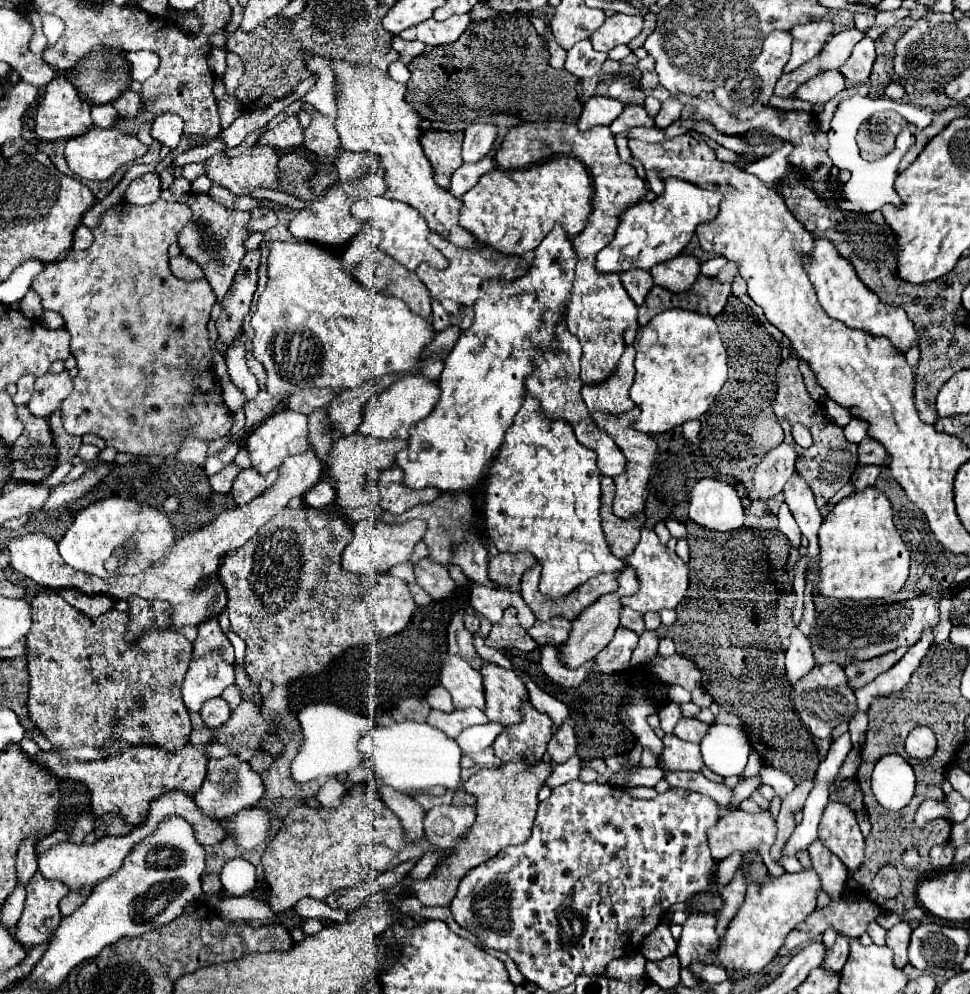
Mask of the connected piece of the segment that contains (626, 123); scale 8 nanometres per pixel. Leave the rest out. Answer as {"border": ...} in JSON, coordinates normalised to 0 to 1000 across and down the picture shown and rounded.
{"border":[[[648,107],[630,123],[628,131],[632,135],[638,135],[638,133],[644,133],[653,127],[675,127],[675,123],[667,113],[659,113],[659,111],[655,111],[655,107]]]}

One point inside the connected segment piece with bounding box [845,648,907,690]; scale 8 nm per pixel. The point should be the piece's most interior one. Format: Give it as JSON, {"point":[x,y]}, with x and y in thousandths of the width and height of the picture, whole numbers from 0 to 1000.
{"point":[885,677]}

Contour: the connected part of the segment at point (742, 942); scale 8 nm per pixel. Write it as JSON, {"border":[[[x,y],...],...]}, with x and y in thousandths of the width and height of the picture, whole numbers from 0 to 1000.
{"border":[[[836,873],[820,877],[820,879],[809,877],[803,883],[793,881],[793,883],[789,883],[789,891],[772,891],[770,899],[768,899],[768,907],[764,909],[760,922],[752,928],[747,944],[743,944],[743,948],[741,948],[739,964],[741,964],[741,970],[749,976],[752,984],[756,982],[756,978],[764,978],[766,982],[776,982],[776,980],[785,978],[799,964],[809,942],[842,913],[844,897],[846,897],[846,885],[844,885],[844,879]]]}

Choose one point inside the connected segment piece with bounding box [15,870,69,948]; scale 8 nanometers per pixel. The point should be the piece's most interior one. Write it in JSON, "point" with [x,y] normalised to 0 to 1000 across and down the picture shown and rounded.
{"point":[41,923]}

